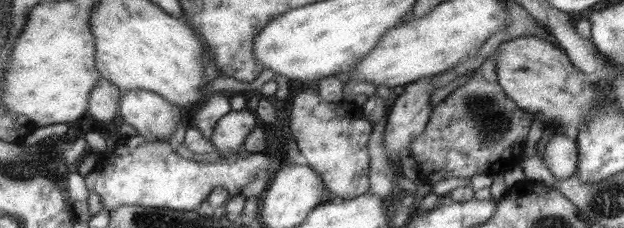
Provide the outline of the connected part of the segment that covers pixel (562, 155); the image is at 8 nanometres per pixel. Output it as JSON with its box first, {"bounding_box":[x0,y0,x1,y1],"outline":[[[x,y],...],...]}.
{"bounding_box":[543,130,577,180],"outline":[[[564,130],[553,134],[545,145],[543,153],[545,167],[554,180],[566,180],[577,172],[577,144]]]}

